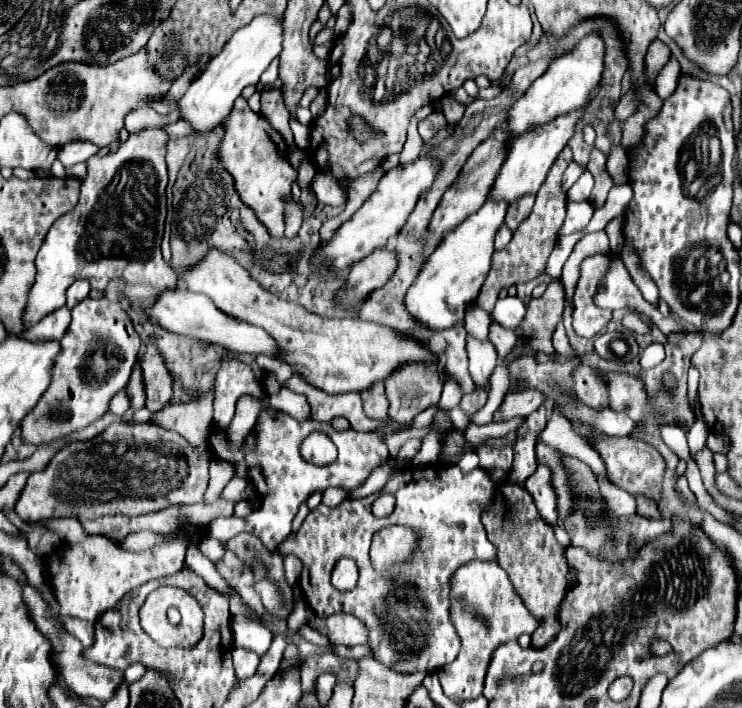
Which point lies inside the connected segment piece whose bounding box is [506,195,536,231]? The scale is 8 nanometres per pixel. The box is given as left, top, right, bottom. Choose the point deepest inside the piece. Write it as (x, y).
(521, 210)

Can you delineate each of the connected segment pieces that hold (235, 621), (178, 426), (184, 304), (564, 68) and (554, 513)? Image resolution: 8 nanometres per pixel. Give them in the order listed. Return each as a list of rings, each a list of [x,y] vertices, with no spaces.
[[[236,595],[232,601],[229,601],[230,613],[232,613],[232,633],[234,633],[234,645],[246,647],[254,653],[258,653],[260,657],[268,651],[270,641],[272,641],[272,633],[266,627],[256,625],[254,621],[250,621],[246,615],[248,607],[242,605],[242,599]]]
[[[215,386],[202,393],[190,403],[170,403],[162,411],[156,411],[152,417],[154,423],[180,433],[190,445],[208,445],[212,433],[212,401],[215,397]]]
[[[176,289],[176,291],[166,291],[162,295],[162,299],[158,299],[158,303],[150,309],[150,315],[154,315],[158,319],[158,323],[174,333],[180,335],[190,335],[190,337],[198,337],[198,339],[208,339],[210,343],[222,345],[224,349],[232,351],[232,353],[250,353],[250,355],[276,355],[278,347],[274,343],[274,339],[262,331],[260,327],[250,327],[244,321],[238,319],[230,319],[230,315],[224,315],[222,311],[216,309],[216,305],[206,297],[206,295],[194,295],[190,291],[184,289]]]
[[[586,35],[574,49],[556,57],[550,63],[548,71],[536,83],[532,83],[530,89],[522,95],[522,99],[518,99],[518,103],[514,103],[514,107],[508,111],[506,123],[510,125],[512,135],[516,137],[534,125],[548,123],[558,115],[582,107],[592,89],[598,87],[602,71],[604,71],[604,43],[598,35]]]
[[[540,465],[530,479],[526,479],[524,489],[532,495],[534,505],[540,513],[540,517],[546,523],[556,523],[558,519],[558,503],[556,503],[556,491],[552,485],[552,471],[546,465]]]

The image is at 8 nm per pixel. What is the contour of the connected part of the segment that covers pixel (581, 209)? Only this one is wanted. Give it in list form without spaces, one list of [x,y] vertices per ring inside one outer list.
[[[568,199],[568,203],[566,203],[566,219],[562,223],[560,234],[569,235],[581,231],[586,227],[586,223],[590,222],[593,212],[594,207],[588,201],[576,203],[576,201]]]

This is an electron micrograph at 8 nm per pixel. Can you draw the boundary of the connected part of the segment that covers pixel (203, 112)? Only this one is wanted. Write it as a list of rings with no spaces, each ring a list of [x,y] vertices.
[[[258,15],[228,39],[224,49],[208,63],[204,73],[190,85],[188,93],[180,99],[180,117],[192,123],[194,133],[204,133],[216,127],[222,119],[230,115],[234,101],[236,97],[240,97],[242,89],[258,83],[260,75],[282,51],[282,29],[282,19],[272,15]]]

